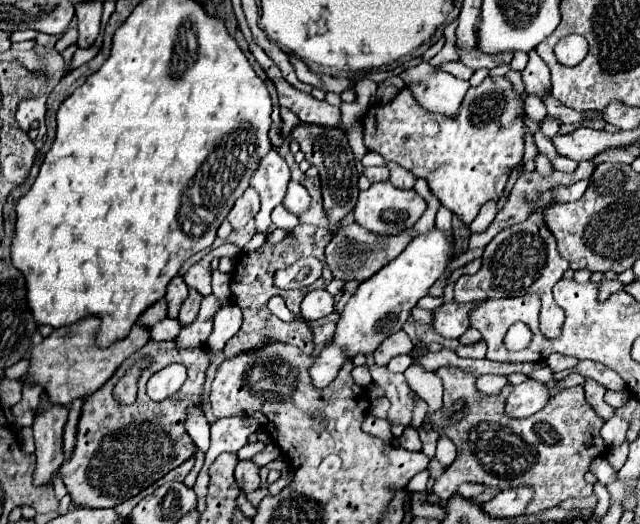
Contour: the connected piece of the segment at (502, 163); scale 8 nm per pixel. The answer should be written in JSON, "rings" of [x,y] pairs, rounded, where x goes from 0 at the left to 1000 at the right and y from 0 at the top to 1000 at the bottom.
{"rings":[[[761,145],[745,168],[733,168],[714,221],[708,225],[664,214],[664,206],[658,206],[652,191],[645,191],[639,168],[630,168],[611,195],[586,198],[570,218],[567,225],[570,279],[573,286],[592,290],[605,305],[620,309],[648,336],[664,340],[670,347],[673,366],[686,378],[686,385],[698,393],[705,405],[717,408],[717,416],[727,427],[736,427],[748,397],[761,382],[780,378],[786,370],[795,324],[817,302],[817,275],[823,252],[823,237],[814,221],[817,206],[820,191],[805,176],[802,160],[789,145]]]}

